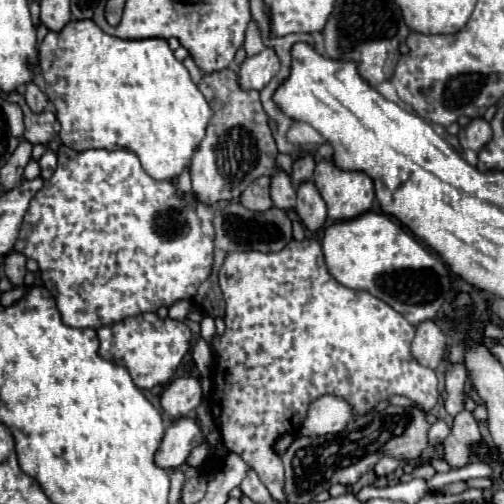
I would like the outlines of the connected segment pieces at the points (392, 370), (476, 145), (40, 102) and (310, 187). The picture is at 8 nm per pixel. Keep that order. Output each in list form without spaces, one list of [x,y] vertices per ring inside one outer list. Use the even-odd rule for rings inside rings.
[[[305,238],[301,242],[291,240],[283,250],[279,252],[233,252],[225,258],[225,264],[219,270],[219,286],[223,290],[225,296],[225,332],[223,334],[215,334],[211,338],[211,350],[213,350],[213,366],[211,366],[211,380],[213,380],[213,390],[211,390],[211,416],[215,420],[215,426],[221,432],[223,444],[229,452],[239,454],[259,476],[259,480],[269,488],[269,492],[273,494],[273,498],[285,502],[285,492],[283,492],[283,466],[281,466],[281,458],[275,454],[275,442],[283,436],[283,434],[297,434],[297,428],[301,428],[303,418],[307,416],[309,404],[315,402],[317,398],[331,394],[337,398],[343,398],[345,402],[349,402],[353,406],[353,416],[363,416],[367,412],[371,412],[377,402],[387,400],[393,394],[399,396],[407,396],[409,400],[413,400],[421,410],[429,412],[439,398],[439,388],[437,388],[437,376],[433,370],[423,368],[413,356],[411,356],[411,340],[415,336],[415,328],[401,316],[397,314],[389,304],[385,304],[383,300],[371,296],[365,290],[351,290],[343,284],[339,284],[325,268],[325,260],[323,260],[323,250],[317,238]]]
[[[473,118],[465,128],[461,128],[459,132],[459,142],[461,148],[469,148],[479,152],[491,138],[491,126],[485,118]]]
[[[29,82],[29,84],[27,84],[25,98],[27,98],[29,108],[31,108],[35,114],[39,114],[39,112],[43,112],[43,110],[47,108],[47,96],[39,90],[39,86],[37,86],[35,82]]]
[[[311,180],[299,184],[295,212],[299,214],[305,228],[311,230],[311,232],[317,232],[317,230],[321,230],[325,226],[327,206],[325,206],[325,200],[321,198],[317,186]]]

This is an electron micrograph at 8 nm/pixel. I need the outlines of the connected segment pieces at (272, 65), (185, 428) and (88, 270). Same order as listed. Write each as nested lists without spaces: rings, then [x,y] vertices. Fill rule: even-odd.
[[[265,48],[263,52],[247,58],[241,64],[239,70],[239,82],[243,88],[253,88],[253,90],[261,90],[263,86],[269,84],[269,80],[277,74],[279,70],[279,58],[275,54],[273,48]]]
[[[195,418],[173,420],[165,428],[165,436],[155,452],[155,464],[165,470],[179,468],[187,454],[201,442],[201,428]]]
[[[61,146],[57,150],[57,170],[53,172],[53,176],[47,180],[47,186],[43,184],[43,188],[33,196],[31,206],[23,218],[21,230],[19,230],[19,238],[15,242],[15,250],[23,252],[23,256],[37,260],[39,270],[41,270],[41,280],[45,280],[45,288],[53,294],[61,320],[67,326],[73,328],[101,328],[113,322],[119,322],[121,318],[127,316],[137,316],[143,312],[157,312],[159,306],[173,306],[179,300],[191,300],[197,294],[197,288],[201,286],[201,282],[209,276],[211,266],[213,266],[213,238],[215,238],[215,228],[213,228],[213,218],[215,218],[215,208],[217,204],[203,204],[195,198],[195,194],[189,194],[189,200],[179,192],[179,188],[171,182],[171,180],[155,180],[151,178],[139,158],[129,152],[129,150],[85,150],[85,152],[77,152],[73,148]]]

